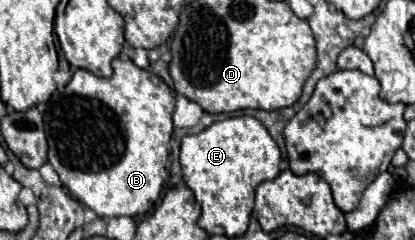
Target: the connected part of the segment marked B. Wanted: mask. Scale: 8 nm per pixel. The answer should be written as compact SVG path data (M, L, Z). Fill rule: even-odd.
M116 57L114 59L114 73L112 77L108 79L102 79L102 77L96 77L94 73L86 71L86 69L76 69L70 83L64 87L64 93L56 99L56 105L50 105L48 113L44 115L44 125L46 125L46 135L48 135L48 161L50 165L54 167L54 171L60 175L60 181L62 185L80 201L84 203L86 207L90 207L98 217L102 219L110 219L110 217L120 217L120 215L128 215L128 217L136 217L136 215L146 215L154 203L158 201L160 197L160 191L162 191L162 185L168 181L168 169L166 169L166 163L168 163L168 143L170 143L170 137L172 137L172 111L174 111L174 95L170 91L170 87L154 73L146 71L146 69L140 69L136 67L130 59L120 59Z

